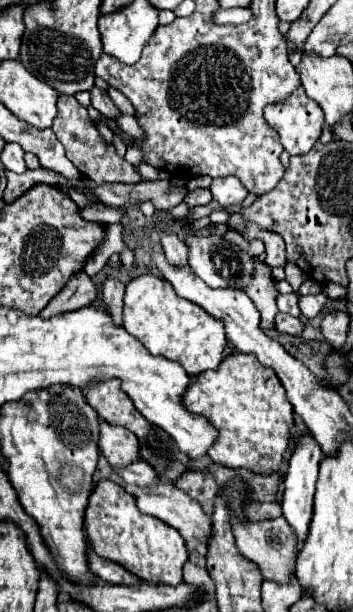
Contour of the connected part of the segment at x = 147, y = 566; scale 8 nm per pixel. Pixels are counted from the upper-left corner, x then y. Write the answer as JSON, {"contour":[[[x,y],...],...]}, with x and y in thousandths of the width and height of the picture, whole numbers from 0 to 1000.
{"contour":[[[283,786],[261,802],[238,861],[249,887],[289,913],[340,920],[351,930],[419,953],[504,956],[516,949],[516,926],[533,913],[516,874],[465,851],[397,838],[380,809],[357,806],[323,786]]]}

